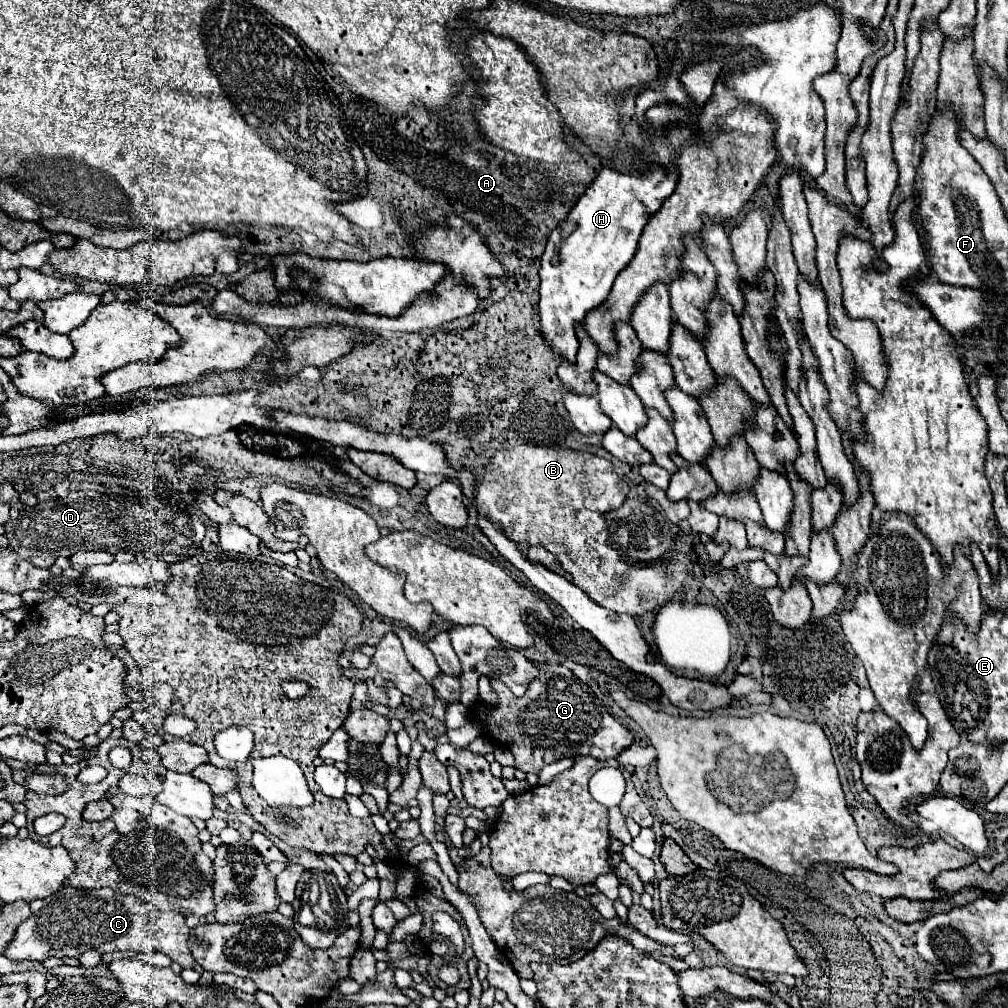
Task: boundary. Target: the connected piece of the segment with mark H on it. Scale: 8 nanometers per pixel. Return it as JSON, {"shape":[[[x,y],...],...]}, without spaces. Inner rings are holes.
{"shape":[[[673,167],[669,173],[653,169],[647,175],[623,175],[603,169],[579,197],[567,219],[551,231],[539,269],[539,315],[543,339],[553,351],[563,355],[563,359],[575,363],[579,351],[577,325],[583,325],[585,315],[593,307],[603,305],[615,277],[633,259],[645,223],[675,189],[675,171]],[[565,223],[577,223],[577,227],[571,235],[561,237]]]}

